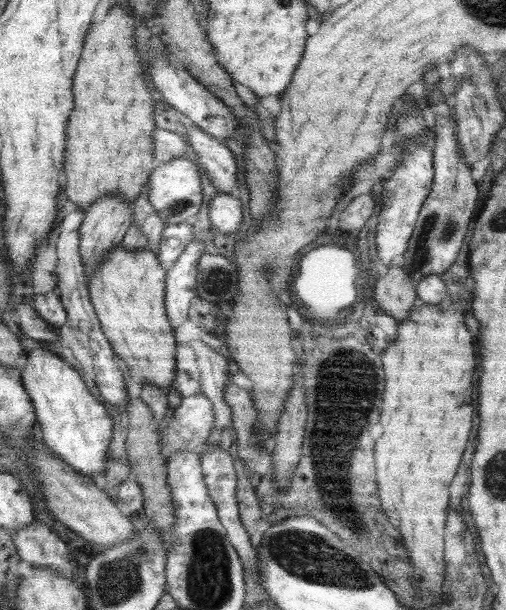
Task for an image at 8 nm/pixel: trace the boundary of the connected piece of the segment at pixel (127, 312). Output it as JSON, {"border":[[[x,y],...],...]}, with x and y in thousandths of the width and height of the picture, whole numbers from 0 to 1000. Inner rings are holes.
{"border":[[[243,405],[223,407],[208,425],[196,426],[192,441],[172,459],[174,485],[188,511],[204,551],[213,557],[225,582],[251,603],[255,620],[277,631],[310,634],[330,646],[342,628],[348,575],[354,570],[344,556],[344,544],[326,518],[324,452],[326,444],[314,434],[308,416],[292,407],[279,411],[251,411]]]}

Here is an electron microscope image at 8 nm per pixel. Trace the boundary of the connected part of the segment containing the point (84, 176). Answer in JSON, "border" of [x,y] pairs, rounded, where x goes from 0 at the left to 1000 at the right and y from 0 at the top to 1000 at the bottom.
{"border":[[[225,7],[208,21],[208,28],[200,36],[178,41],[176,49],[170,51],[170,57],[164,69],[164,79],[160,80],[156,98],[152,100],[144,125],[142,125],[142,166],[144,180],[136,189],[130,211],[128,211],[128,239],[126,239],[126,257],[125,257],[125,285],[126,285],[126,303],[123,305],[123,315],[126,323],[136,331],[144,331],[150,341],[160,348],[178,336],[180,331],[188,331],[200,321],[233,321],[249,334],[259,334],[279,315],[279,308],[291,298],[294,284],[300,280],[300,216],[304,211],[302,203],[302,162],[294,154],[291,139],[291,125],[287,123],[287,108],[277,103],[273,97],[273,85],[267,80],[267,59],[265,43],[267,36],[273,34],[273,26],[261,18],[261,13],[253,10],[239,10],[237,7]]]}

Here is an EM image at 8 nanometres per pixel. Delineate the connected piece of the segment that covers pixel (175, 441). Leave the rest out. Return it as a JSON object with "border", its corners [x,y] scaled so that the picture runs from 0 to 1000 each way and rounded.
{"border":[[[393,643],[358,652],[332,693],[318,697],[316,743],[322,754],[330,756],[332,748],[348,741],[397,741],[421,695],[419,685],[415,659]]]}

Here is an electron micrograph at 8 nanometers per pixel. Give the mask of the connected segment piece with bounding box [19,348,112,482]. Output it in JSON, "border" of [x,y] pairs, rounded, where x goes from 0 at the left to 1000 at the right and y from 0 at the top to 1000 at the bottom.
{"border":[[[87,570],[53,574],[43,582],[49,600],[38,620],[65,664],[75,723],[184,790],[182,777],[204,772],[211,752],[208,743],[221,710],[215,669],[176,644],[160,615],[117,584]]]}

